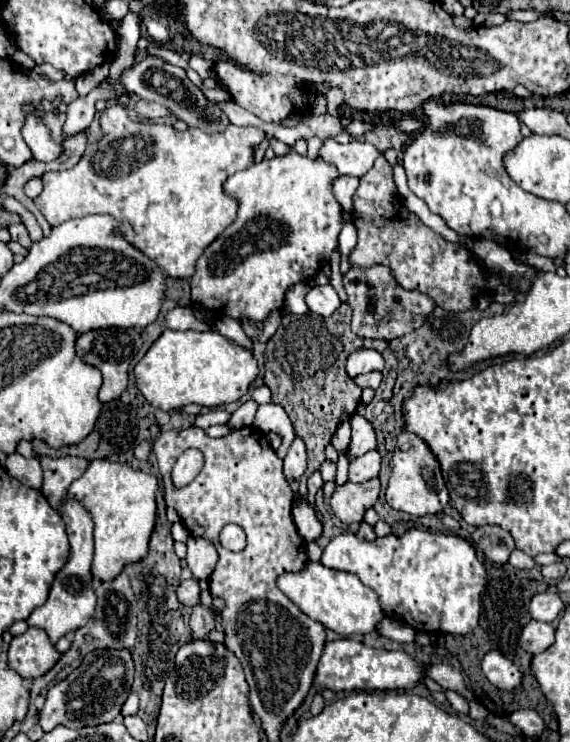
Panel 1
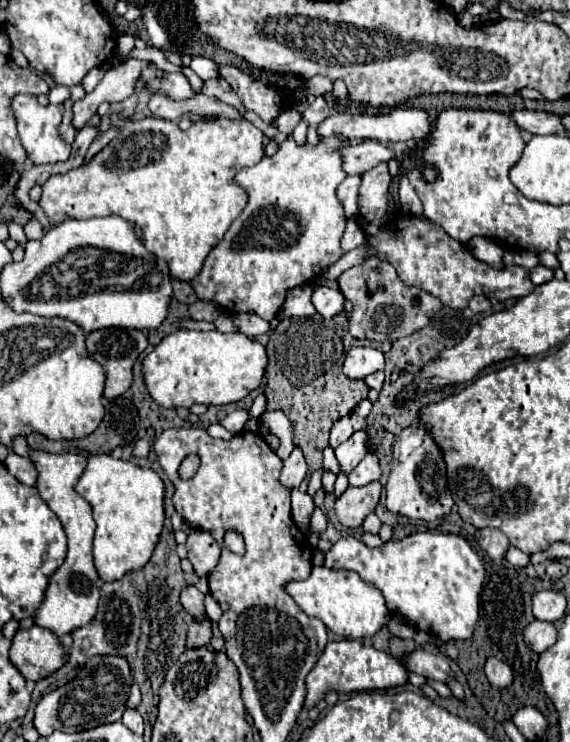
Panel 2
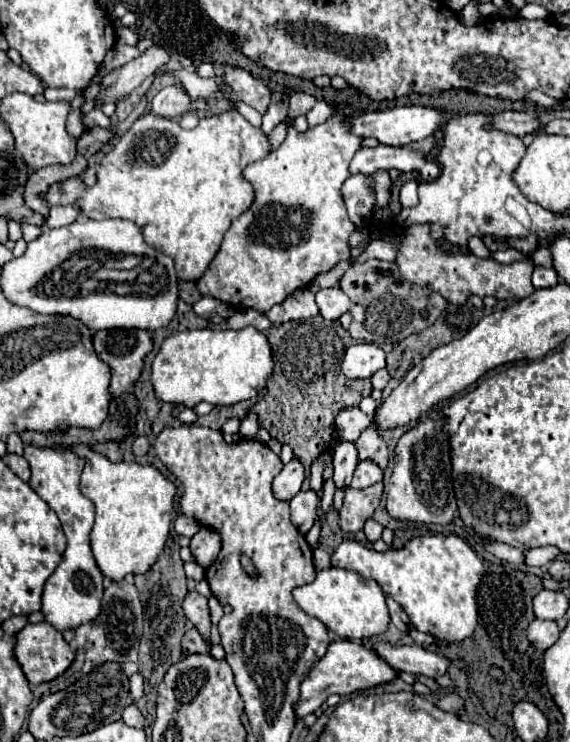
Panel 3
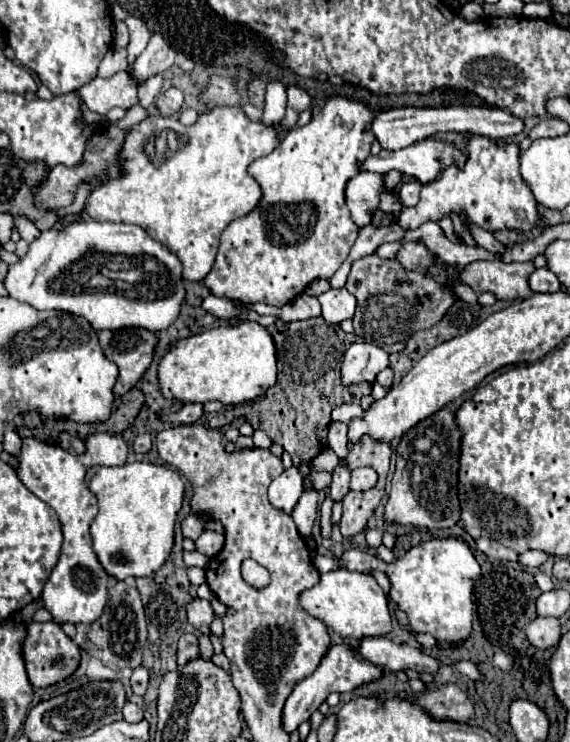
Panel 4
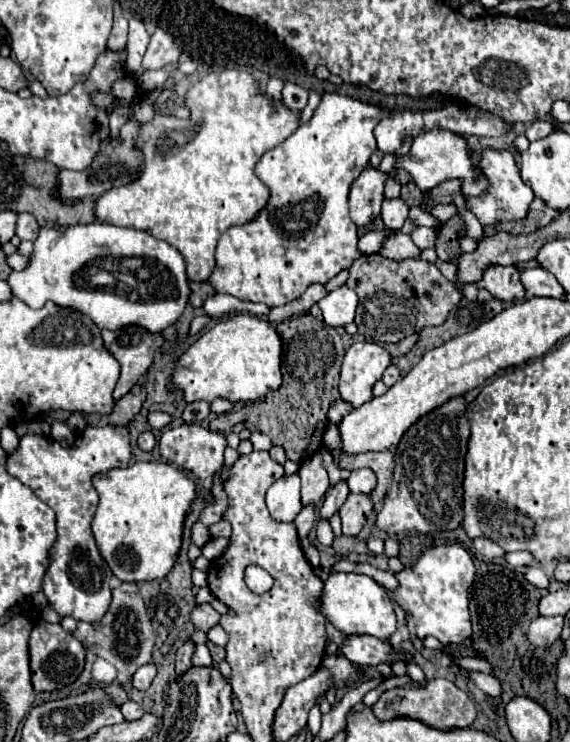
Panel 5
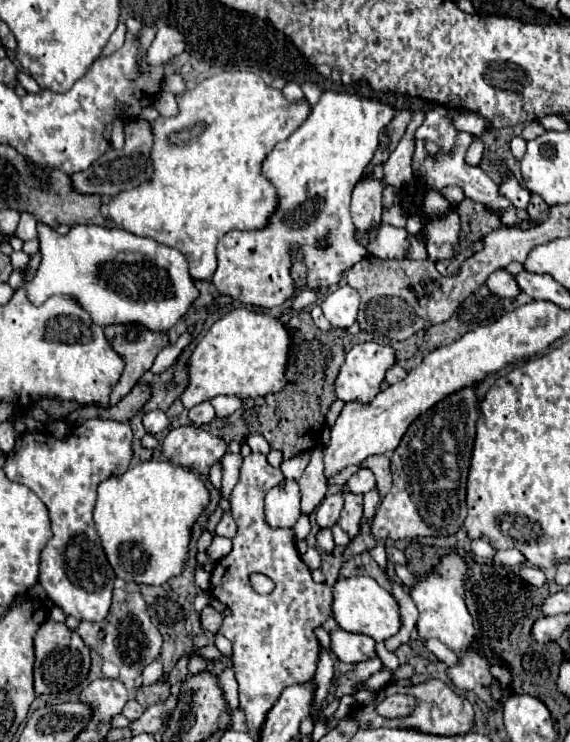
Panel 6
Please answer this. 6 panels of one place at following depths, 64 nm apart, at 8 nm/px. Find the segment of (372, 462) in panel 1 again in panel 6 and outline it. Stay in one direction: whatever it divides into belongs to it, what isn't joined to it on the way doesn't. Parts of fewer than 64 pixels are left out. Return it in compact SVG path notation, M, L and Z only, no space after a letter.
M366 468L358 470L346 484L346 490L352 494L366 494L374 488L376 488L376 478L374 478L372 470L366 470Z

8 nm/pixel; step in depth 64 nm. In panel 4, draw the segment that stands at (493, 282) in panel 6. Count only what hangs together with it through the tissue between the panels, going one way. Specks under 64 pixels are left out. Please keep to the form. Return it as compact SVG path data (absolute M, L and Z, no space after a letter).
M476 260L458 270L460 282L470 286L476 294L492 292L498 300L522 300L532 294L528 276L534 272L532 262L488 262Z

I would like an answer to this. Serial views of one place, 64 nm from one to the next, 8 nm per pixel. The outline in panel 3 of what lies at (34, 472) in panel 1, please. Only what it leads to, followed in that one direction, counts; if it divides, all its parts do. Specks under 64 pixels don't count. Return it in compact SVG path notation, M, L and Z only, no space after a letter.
M6 454L6 456L4 456L4 462L8 464L8 468L12 468L12 470L16 472L18 478L22 478L24 482L30 480L30 468L28 468L28 462L26 462L22 456L18 456L18 454Z

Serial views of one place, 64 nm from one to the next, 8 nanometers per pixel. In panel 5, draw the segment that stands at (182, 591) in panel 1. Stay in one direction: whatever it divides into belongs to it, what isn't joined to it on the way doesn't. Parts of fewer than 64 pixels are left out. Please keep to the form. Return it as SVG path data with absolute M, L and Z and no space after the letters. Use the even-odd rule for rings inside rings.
M198 604L198 606L194 606L190 620L198 630L208 632L212 626L216 626L220 622L220 614L210 604ZM200 644L192 656L192 664L194 666L210 666L212 658L210 658L210 650L206 644Z

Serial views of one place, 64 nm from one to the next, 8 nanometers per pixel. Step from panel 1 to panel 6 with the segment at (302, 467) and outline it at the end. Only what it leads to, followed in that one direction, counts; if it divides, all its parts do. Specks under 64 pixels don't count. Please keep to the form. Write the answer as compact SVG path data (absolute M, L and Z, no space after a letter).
M284 480L266 494L266 522L270 526L294 528L300 518L300 490L296 480Z

